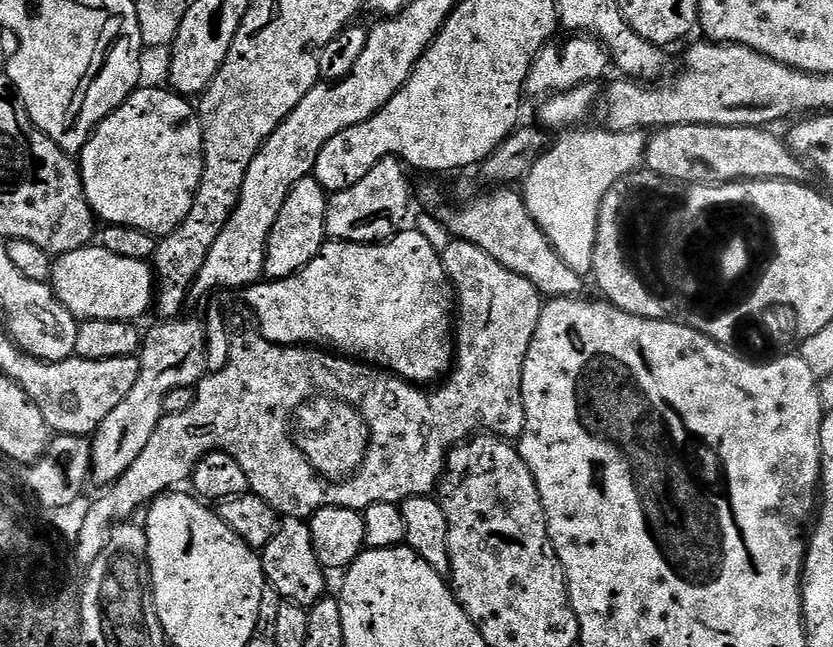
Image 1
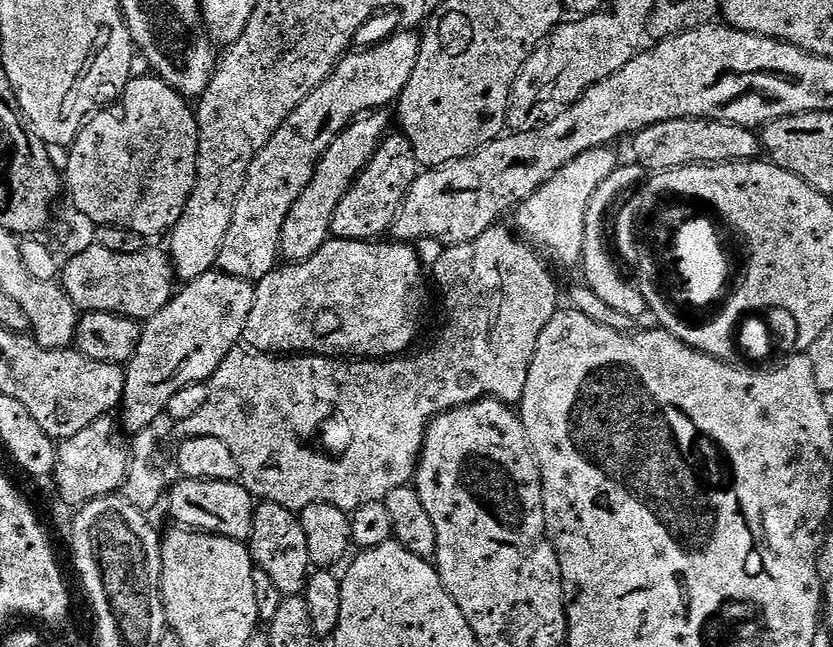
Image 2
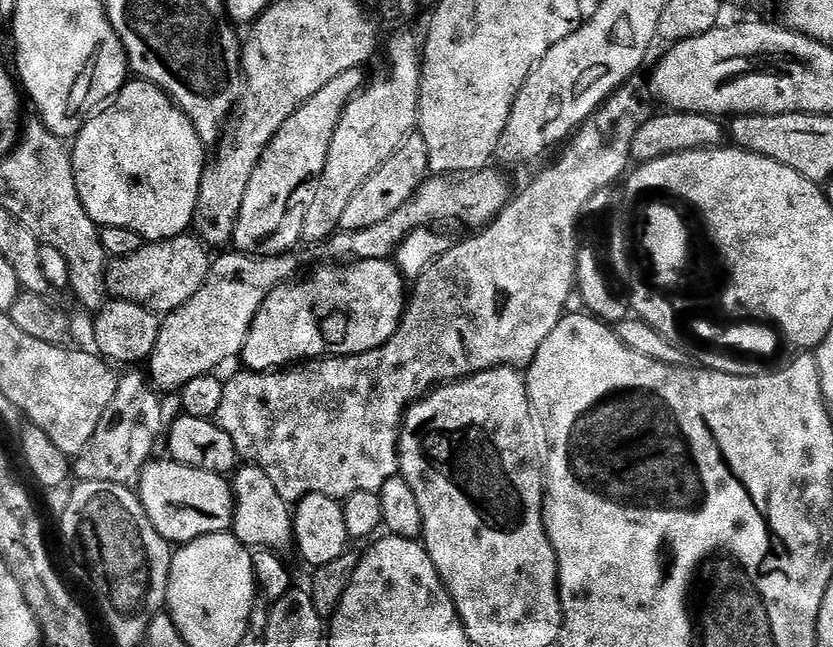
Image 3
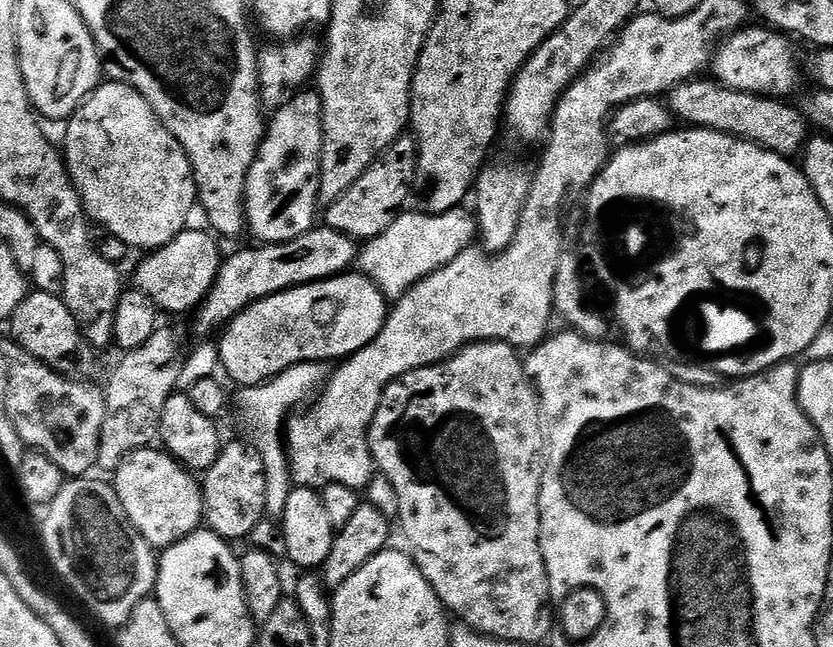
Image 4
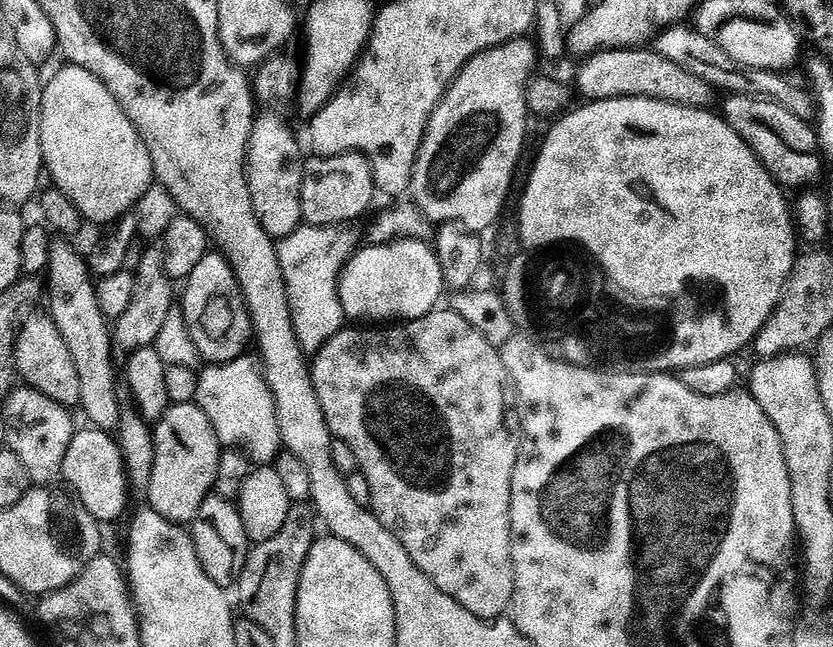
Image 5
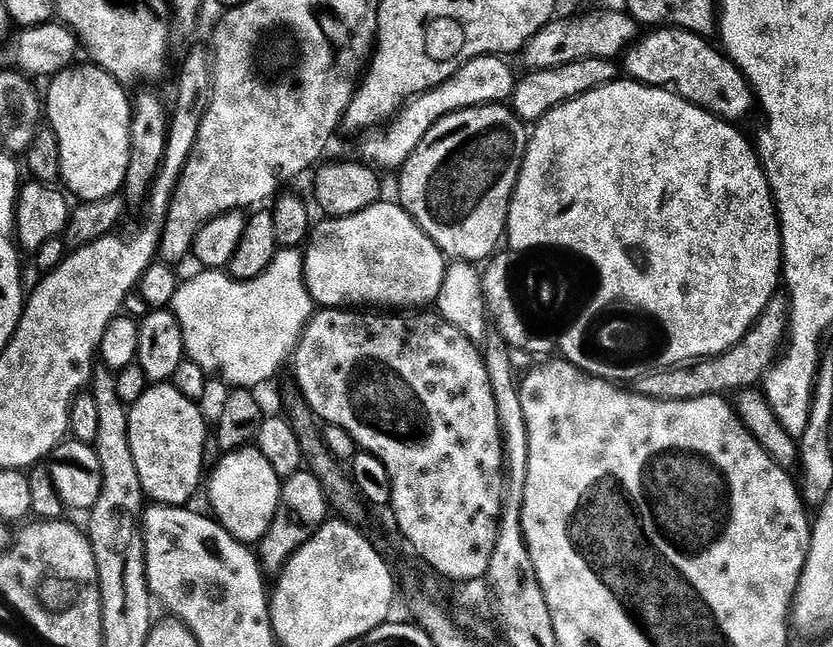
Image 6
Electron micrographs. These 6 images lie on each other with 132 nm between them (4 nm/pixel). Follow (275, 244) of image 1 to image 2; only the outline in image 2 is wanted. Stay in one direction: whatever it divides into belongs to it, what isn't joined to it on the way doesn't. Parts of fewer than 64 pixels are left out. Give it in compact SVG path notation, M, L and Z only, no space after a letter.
M384 110L369 112L355 120L345 128L344 133L326 150L326 154L318 162L316 172L310 178L306 190L294 202L290 214L286 220L286 226L282 228L282 238L280 239L280 254L285 261L299 262L308 260L330 238L332 231L332 219L334 210L338 210L338 202L346 198L346 190L350 190L352 183L360 176L360 171L369 162L369 157L364 156L364 140L372 136L372 132L377 132L377 137L383 138L389 135L388 115Z

